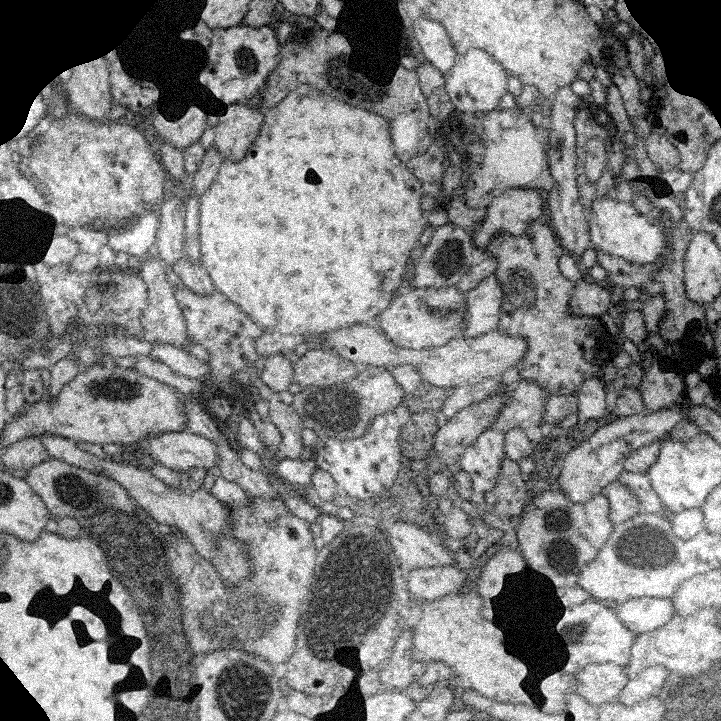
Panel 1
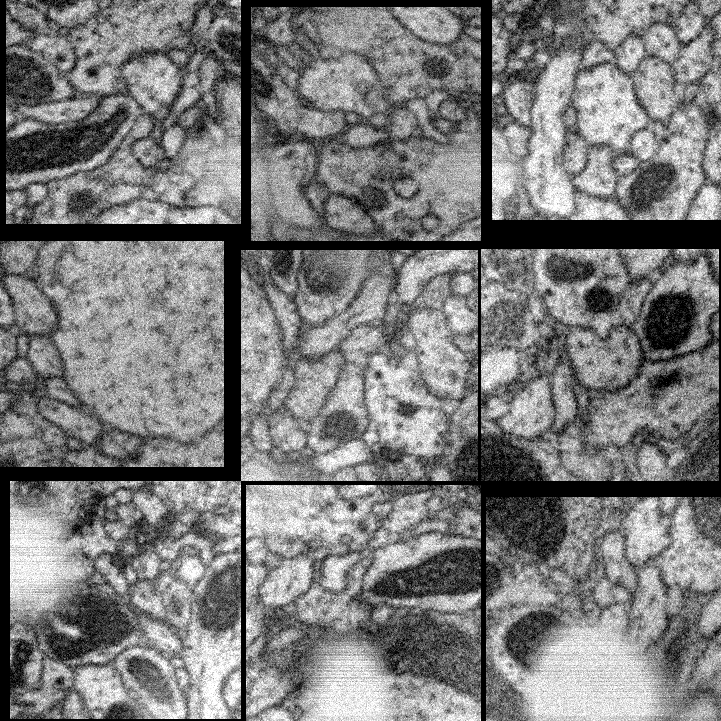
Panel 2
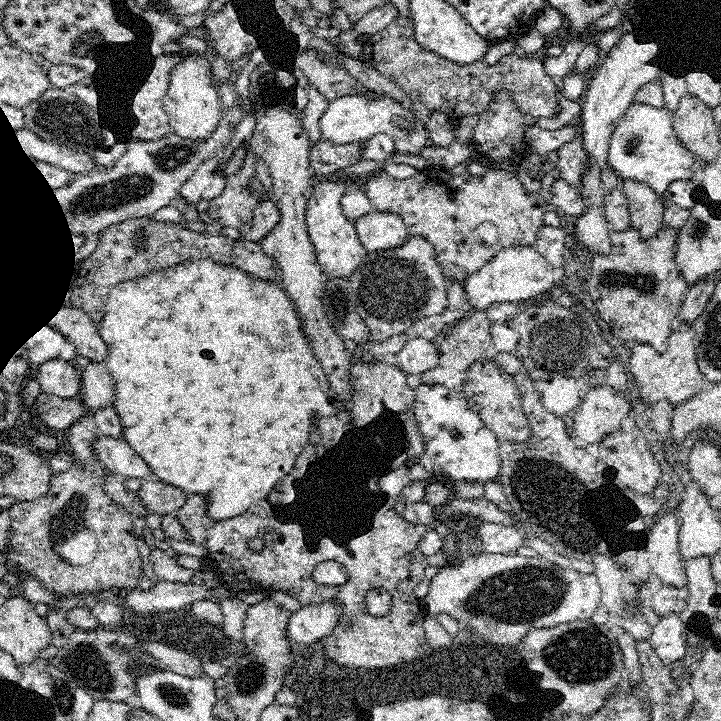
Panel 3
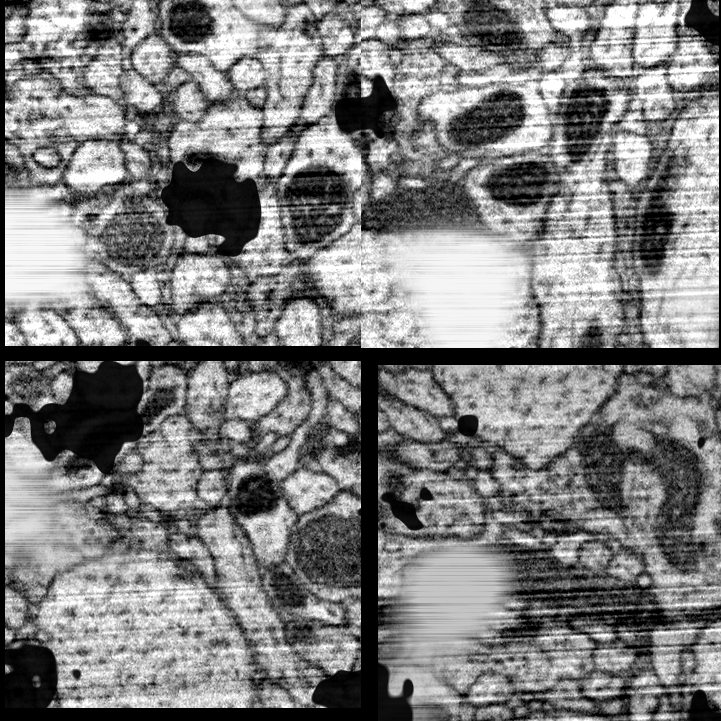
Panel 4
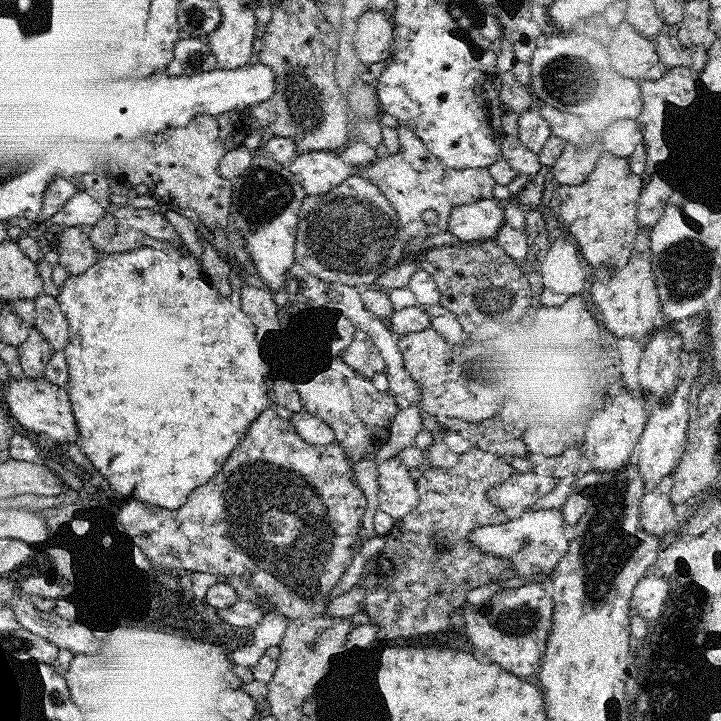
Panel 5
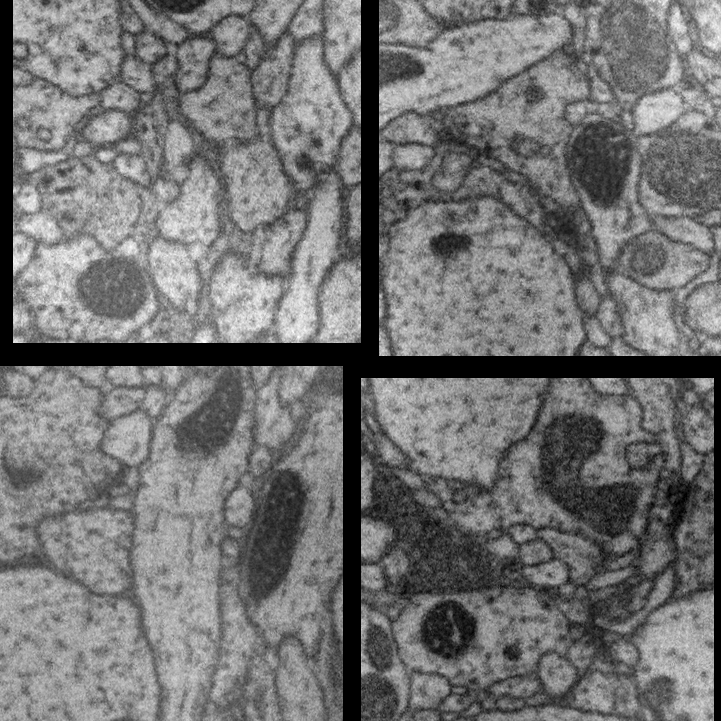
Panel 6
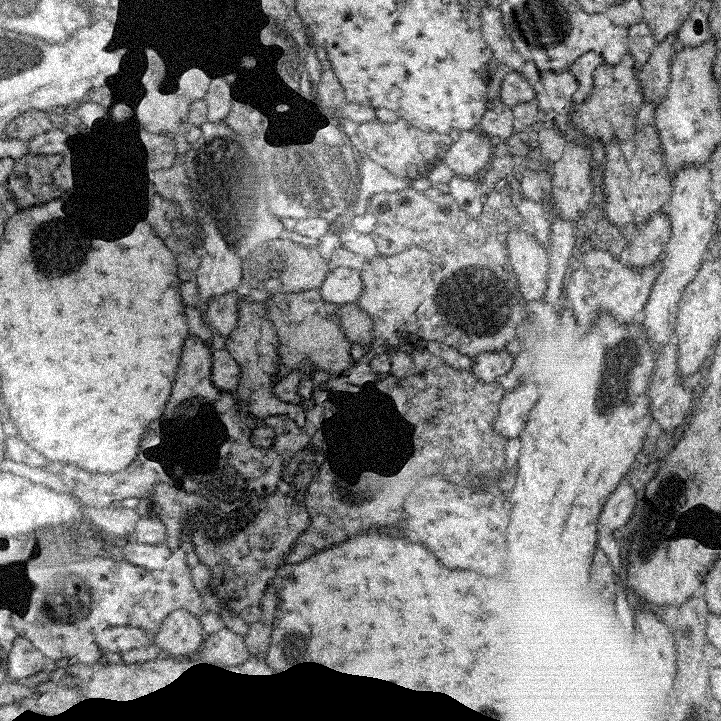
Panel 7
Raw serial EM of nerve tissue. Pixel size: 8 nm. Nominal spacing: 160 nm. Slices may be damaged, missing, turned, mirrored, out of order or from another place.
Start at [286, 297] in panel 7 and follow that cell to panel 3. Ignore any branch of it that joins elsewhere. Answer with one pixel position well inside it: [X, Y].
[470, 340]

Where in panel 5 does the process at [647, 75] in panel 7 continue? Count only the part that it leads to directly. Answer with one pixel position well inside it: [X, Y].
[654, 197]

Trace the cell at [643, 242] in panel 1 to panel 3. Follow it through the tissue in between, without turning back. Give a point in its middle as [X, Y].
[348, 120]

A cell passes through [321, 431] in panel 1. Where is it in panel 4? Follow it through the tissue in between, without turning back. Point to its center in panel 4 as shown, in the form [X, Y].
[693, 379]

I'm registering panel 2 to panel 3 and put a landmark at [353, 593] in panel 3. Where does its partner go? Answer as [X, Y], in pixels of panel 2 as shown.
[309, 565]

